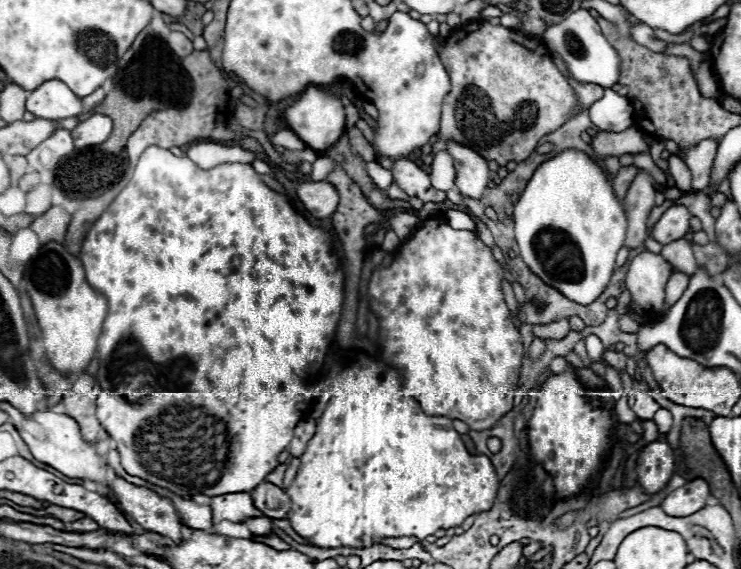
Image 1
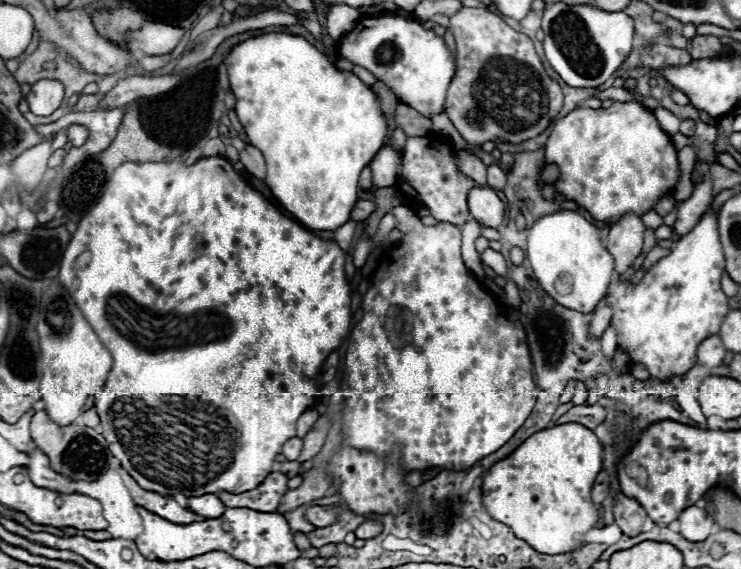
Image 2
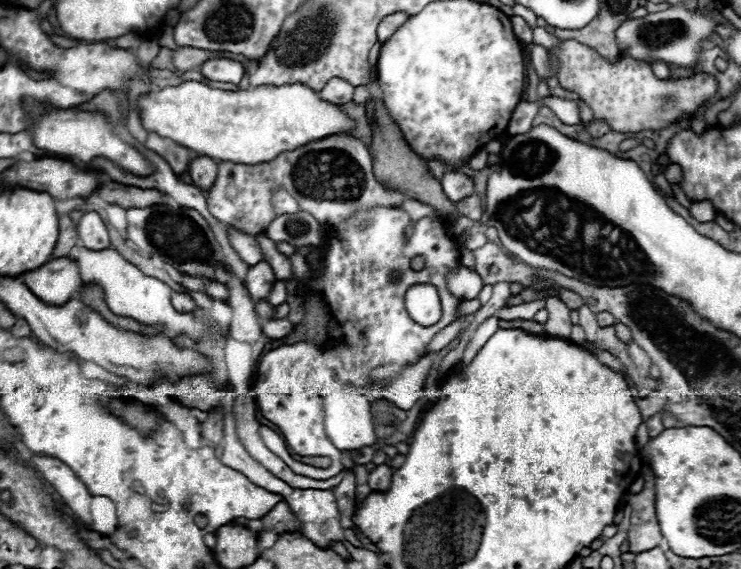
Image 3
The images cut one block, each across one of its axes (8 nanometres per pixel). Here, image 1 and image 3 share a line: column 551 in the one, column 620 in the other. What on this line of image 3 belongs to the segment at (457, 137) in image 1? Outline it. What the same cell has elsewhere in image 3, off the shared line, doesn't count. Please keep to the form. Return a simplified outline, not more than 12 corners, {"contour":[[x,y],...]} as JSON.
{"contour":[[576,40],[548,48],[594,120],[636,134],[694,118],[718,80],[654,76]]}

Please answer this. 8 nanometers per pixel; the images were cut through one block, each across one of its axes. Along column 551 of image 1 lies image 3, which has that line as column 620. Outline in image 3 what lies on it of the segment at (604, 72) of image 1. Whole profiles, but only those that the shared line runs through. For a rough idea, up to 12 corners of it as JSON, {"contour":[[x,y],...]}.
{"contour":[[684,4],[626,20],[618,48],[638,60],[694,66],[710,18]]}

